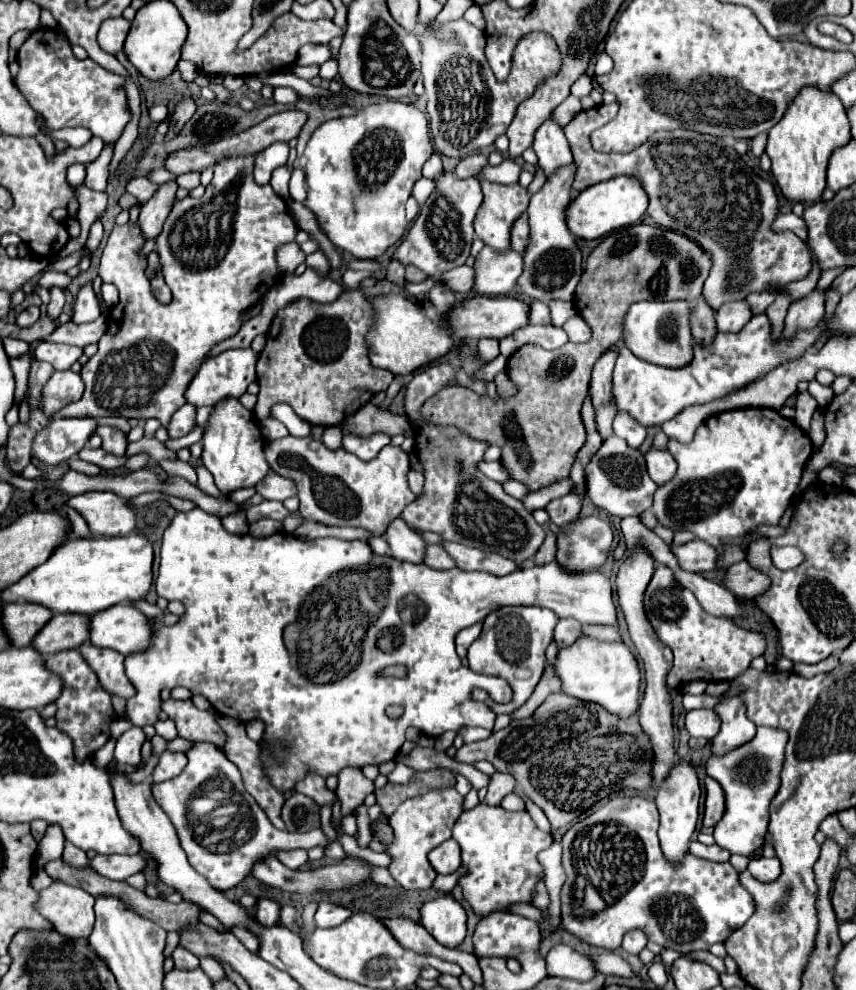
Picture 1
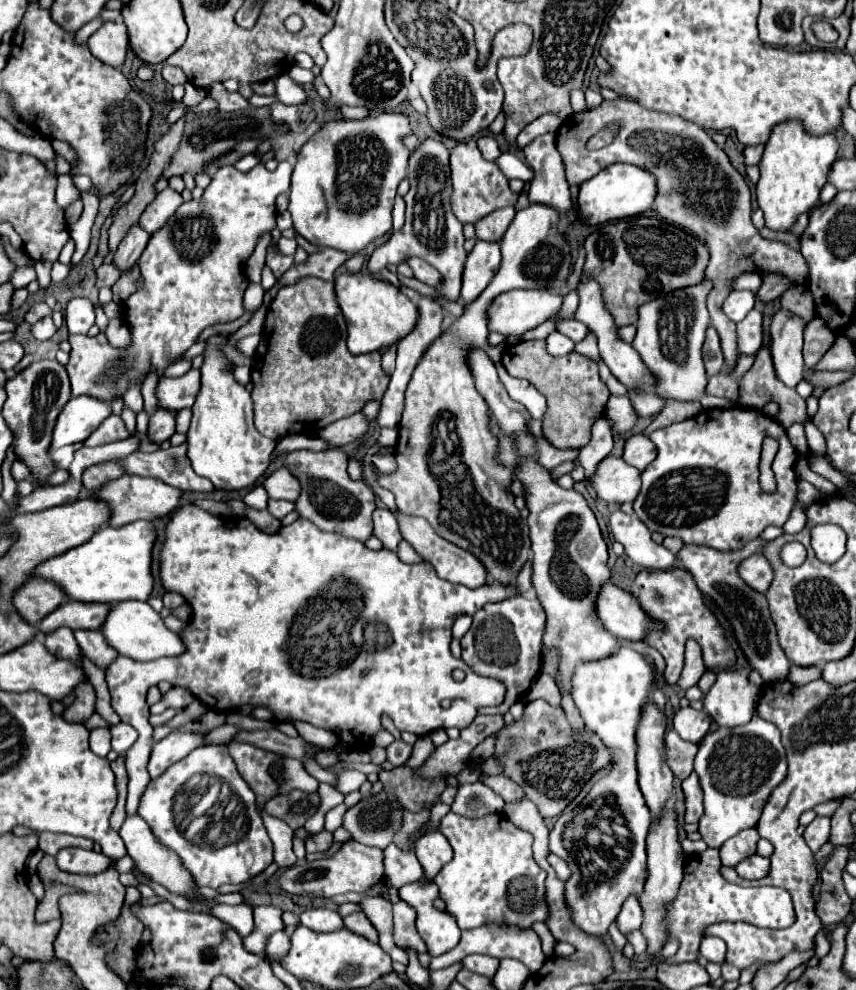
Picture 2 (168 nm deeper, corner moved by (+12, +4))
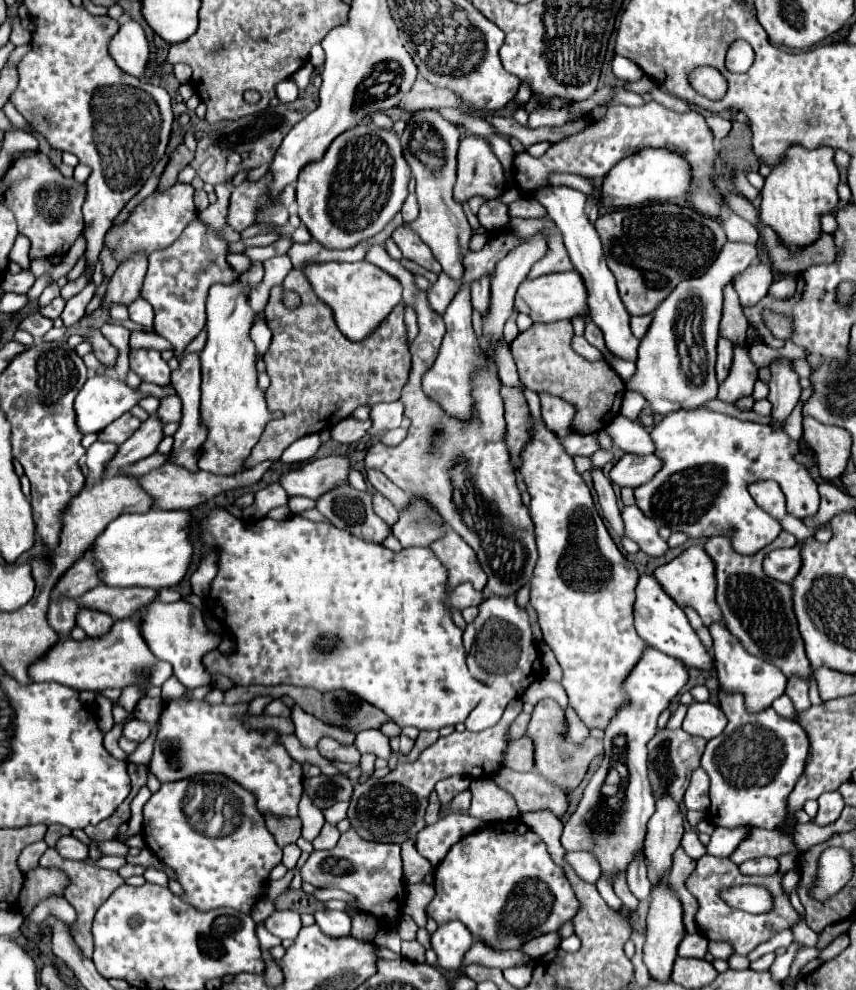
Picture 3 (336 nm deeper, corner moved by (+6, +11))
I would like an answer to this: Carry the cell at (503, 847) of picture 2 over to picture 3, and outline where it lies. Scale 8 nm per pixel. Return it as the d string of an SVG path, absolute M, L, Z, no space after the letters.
M520 819L490 823L452 845L450 853L434 869L434 889L436 897L426 909L428 915L436 919L438 925L452 919L462 921L476 939L486 941L494 949L518 949L538 935L560 929L560 925L570 921L578 911L578 901L564 871L554 865L546 845Z

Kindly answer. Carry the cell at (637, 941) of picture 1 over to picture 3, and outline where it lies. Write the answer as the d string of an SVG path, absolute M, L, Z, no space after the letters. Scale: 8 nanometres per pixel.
M640 859L630 863L630 869L626 871L626 881L628 881L628 887L630 887L630 891L634 893L636 899L646 901L650 897L652 883L646 875L646 863L642 863Z

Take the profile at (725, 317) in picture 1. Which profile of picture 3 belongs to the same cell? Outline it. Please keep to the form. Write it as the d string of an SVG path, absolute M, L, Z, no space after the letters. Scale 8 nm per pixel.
M754 263L744 273L740 273L734 279L734 289L740 297L740 305L742 307L756 305L768 293L772 277L774 277L774 271L770 263Z

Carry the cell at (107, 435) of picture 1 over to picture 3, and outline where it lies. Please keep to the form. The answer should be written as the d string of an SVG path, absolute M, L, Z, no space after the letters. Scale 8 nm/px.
M124 413L116 421L112 421L110 427L98 433L98 441L110 441L116 445L122 445L128 437L134 435L134 431L140 427L140 421L132 413Z

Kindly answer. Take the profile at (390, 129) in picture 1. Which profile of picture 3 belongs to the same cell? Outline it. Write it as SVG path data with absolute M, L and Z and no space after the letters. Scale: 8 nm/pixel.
M356 125L344 133L340 133L330 149L324 153L320 161L308 163L296 183L296 203L298 203L298 217L308 227L312 239L322 243L328 249L348 249L366 241L380 233L394 215L402 209L402 203L408 195L408 181L410 181L410 167L402 155L400 137L392 129L380 129L378 133L366 133L366 125Z

